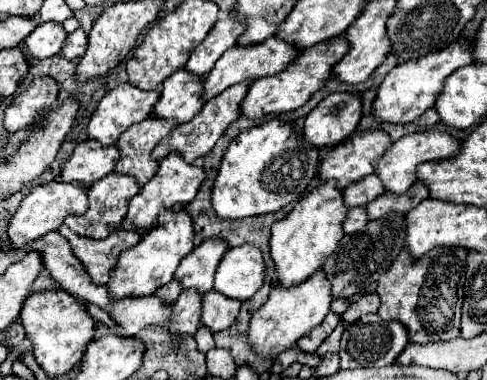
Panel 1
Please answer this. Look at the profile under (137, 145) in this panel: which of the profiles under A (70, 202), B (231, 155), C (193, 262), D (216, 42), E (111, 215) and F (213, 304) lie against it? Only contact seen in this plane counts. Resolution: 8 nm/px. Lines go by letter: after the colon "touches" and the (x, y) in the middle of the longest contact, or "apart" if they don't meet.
A: apart
B: apart
C: apart
D: apart
E: touches (128, 175)
F: apart

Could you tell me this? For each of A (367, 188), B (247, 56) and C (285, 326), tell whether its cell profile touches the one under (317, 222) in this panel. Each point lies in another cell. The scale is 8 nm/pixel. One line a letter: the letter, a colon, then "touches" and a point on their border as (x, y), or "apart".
A: touches (343, 200)
B: apart
C: touches (300, 282)

